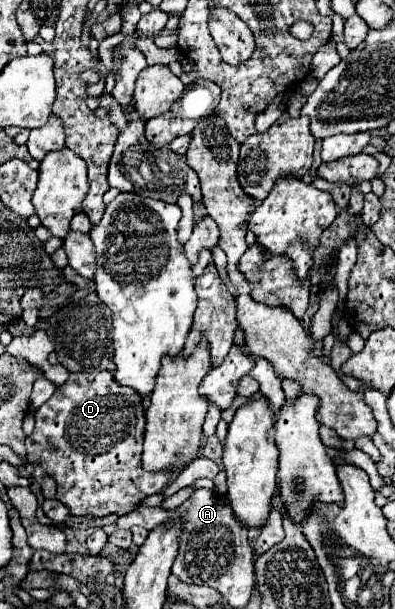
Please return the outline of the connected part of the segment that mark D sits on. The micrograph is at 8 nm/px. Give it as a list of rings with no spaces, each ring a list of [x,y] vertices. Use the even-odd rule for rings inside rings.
[[[98,371],[98,373],[72,373],[68,377],[68,381],[60,387],[56,387],[54,395],[34,413],[34,419],[36,419],[36,427],[34,427],[34,433],[26,439],[26,449],[28,449],[28,461],[30,463],[40,463],[42,469],[58,483],[58,491],[56,491],[56,499],[60,503],[64,503],[68,509],[70,509],[70,515],[76,515],[76,517],[106,517],[110,513],[114,515],[126,515],[130,513],[132,509],[136,509],[146,497],[154,495],[154,493],[160,493],[168,483],[170,483],[170,473],[148,473],[142,469],[140,465],[140,457],[142,457],[142,435],[144,435],[144,423],[146,423],[146,417],[144,417],[144,407],[142,407],[142,401],[140,397],[136,397],[136,393],[132,393],[132,389],[128,387],[122,387],[122,385],[116,385],[114,377],[110,371]]]

